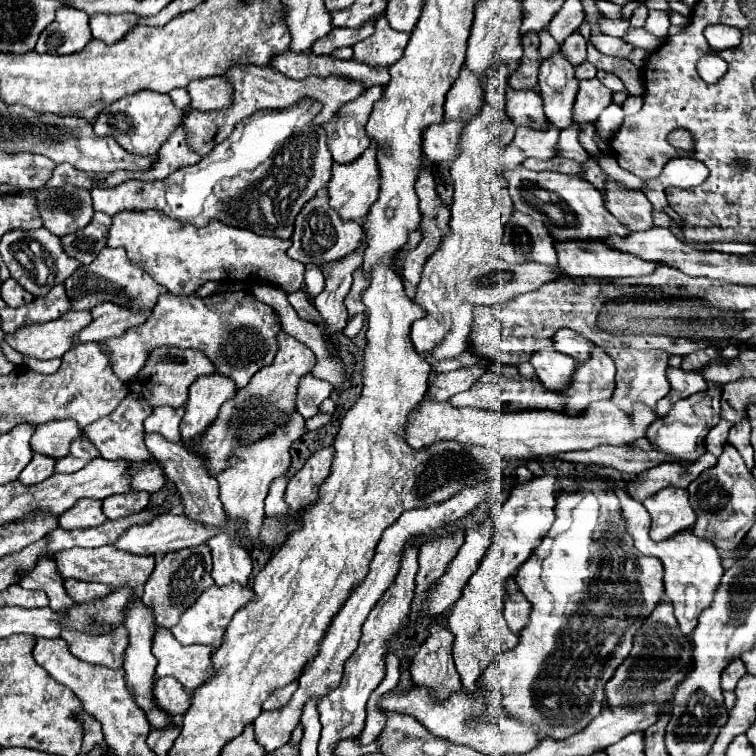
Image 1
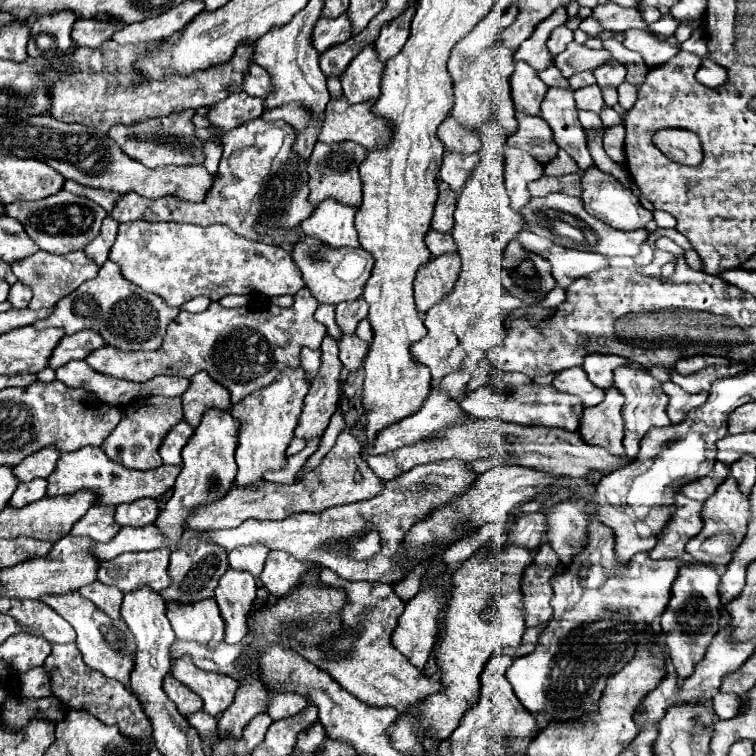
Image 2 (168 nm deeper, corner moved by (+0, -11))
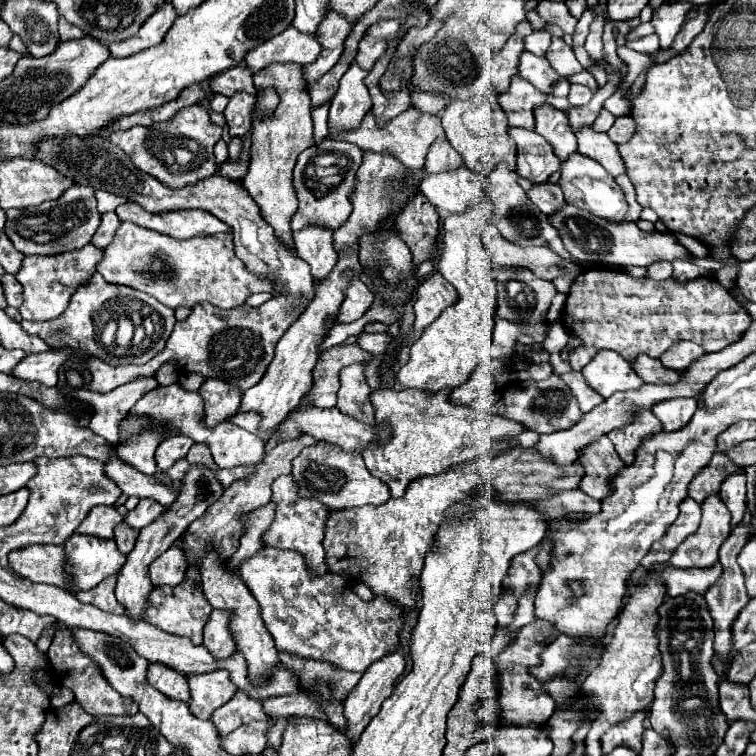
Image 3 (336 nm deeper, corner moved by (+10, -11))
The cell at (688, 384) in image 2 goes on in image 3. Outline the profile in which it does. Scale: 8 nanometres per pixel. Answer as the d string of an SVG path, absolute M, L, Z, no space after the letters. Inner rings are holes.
M638 356L634 364L634 370L638 372L638 376L642 376L644 382L648 384L678 384L682 380L682 372L674 372L670 368L664 368L660 360L650 358L650 356Z

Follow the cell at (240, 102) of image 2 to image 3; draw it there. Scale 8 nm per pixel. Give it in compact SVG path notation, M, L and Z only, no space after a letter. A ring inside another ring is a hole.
M236 92L230 98L224 110L224 118L230 128L230 136L244 136L250 130L250 112L252 112L254 102L256 102L256 96L246 94L246 92Z

